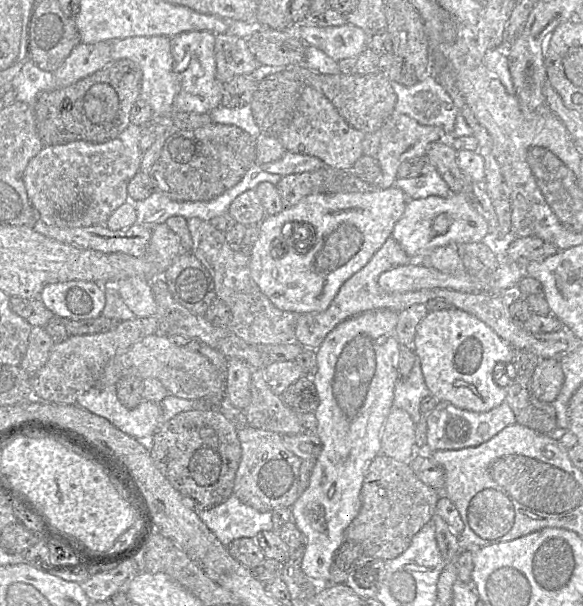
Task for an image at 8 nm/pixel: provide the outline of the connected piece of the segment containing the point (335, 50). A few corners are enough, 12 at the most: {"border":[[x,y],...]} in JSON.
{"border":[[350,23],[296,27],[307,46],[336,62],[367,49],[367,33]]}

